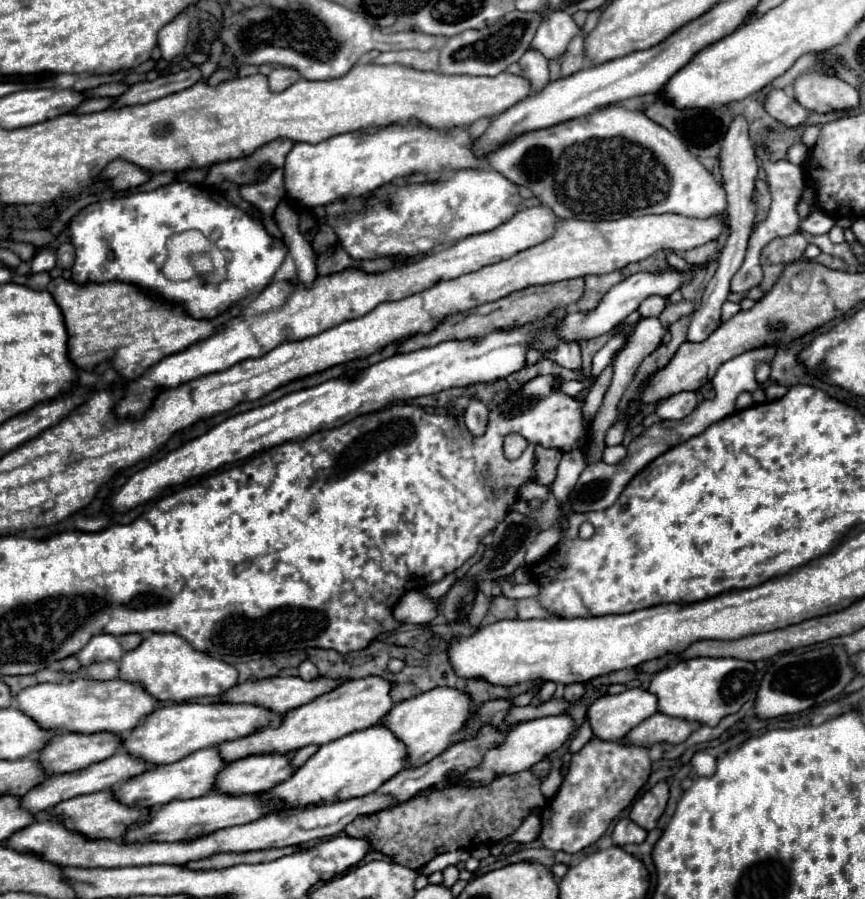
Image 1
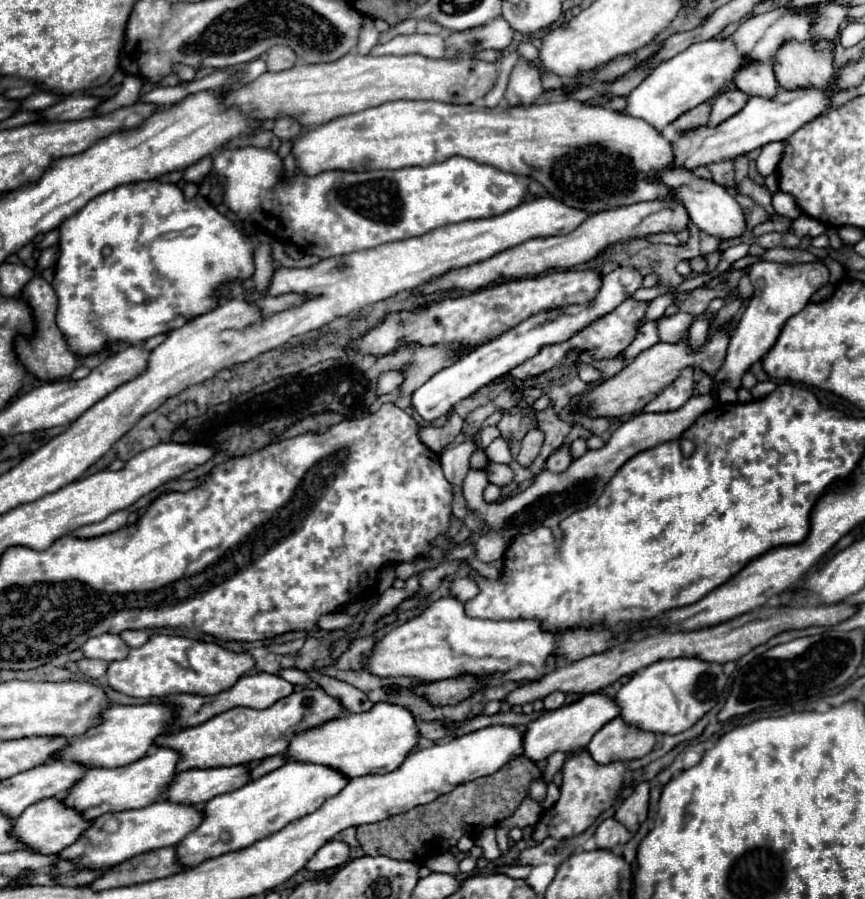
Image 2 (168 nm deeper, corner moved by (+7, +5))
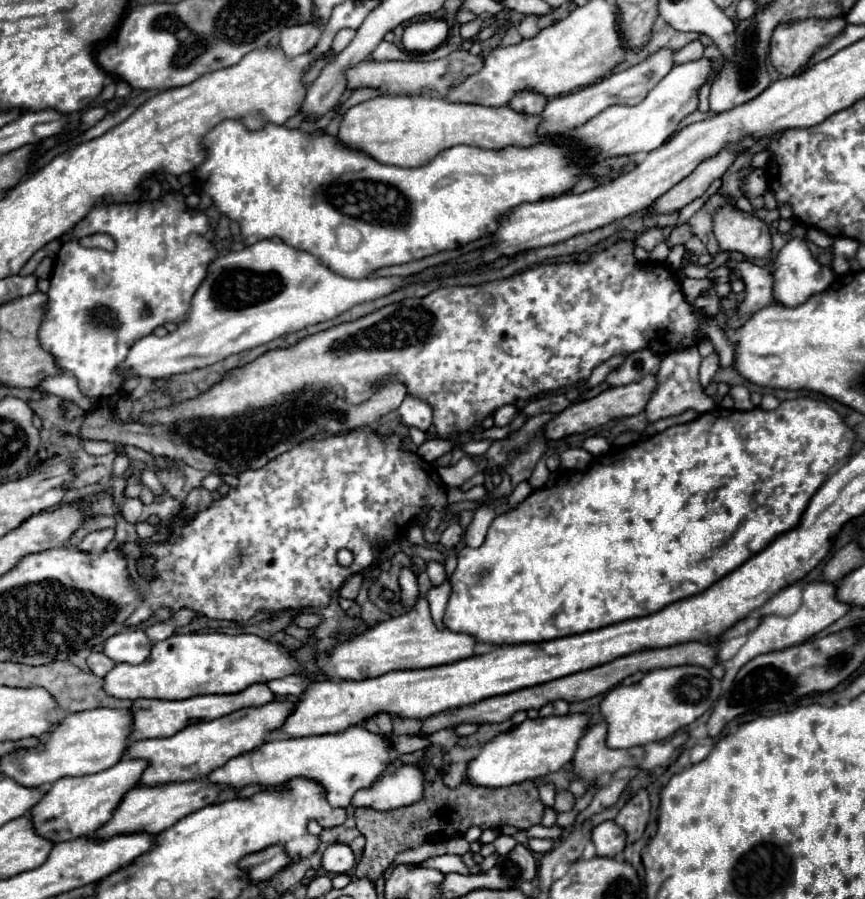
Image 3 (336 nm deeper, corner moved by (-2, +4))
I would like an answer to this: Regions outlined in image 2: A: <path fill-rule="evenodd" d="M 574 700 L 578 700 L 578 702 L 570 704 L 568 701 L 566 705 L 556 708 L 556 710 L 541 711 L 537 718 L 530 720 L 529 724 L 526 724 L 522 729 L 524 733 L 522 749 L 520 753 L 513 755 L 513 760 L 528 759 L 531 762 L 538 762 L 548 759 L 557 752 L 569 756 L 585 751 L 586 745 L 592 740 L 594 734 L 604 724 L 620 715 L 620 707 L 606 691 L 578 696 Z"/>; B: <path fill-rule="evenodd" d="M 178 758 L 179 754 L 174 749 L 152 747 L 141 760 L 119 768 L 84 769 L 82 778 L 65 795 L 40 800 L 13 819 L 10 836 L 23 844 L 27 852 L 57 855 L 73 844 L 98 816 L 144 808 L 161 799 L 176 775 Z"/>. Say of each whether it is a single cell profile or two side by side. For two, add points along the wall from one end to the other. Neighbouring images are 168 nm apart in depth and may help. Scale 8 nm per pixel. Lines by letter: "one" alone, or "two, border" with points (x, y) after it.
A: one
B: two, border (62, 796), (61, 801), (65, 805), (72, 807), (90, 821)

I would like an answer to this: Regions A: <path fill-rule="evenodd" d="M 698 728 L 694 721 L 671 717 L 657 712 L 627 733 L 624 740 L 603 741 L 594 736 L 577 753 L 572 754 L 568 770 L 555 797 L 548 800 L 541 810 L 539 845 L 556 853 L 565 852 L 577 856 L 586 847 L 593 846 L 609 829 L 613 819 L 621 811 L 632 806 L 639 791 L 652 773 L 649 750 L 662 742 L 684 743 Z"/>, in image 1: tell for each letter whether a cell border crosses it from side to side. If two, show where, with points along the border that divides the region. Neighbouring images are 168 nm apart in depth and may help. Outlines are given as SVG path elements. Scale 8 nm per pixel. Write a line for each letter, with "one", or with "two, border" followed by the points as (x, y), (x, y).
A: two, border (623, 740), (632, 744), (649, 747)

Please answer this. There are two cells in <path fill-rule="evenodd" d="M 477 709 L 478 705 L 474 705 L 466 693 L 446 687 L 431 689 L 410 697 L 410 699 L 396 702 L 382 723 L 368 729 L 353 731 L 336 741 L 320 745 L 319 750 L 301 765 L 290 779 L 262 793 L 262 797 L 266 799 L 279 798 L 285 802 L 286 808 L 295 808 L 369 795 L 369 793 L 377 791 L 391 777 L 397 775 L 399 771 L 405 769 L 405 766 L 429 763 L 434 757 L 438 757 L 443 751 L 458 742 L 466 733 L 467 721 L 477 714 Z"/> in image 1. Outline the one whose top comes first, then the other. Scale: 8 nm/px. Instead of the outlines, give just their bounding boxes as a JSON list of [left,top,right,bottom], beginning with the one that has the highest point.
[[382,688,478,766],[262,722,408,808]]

